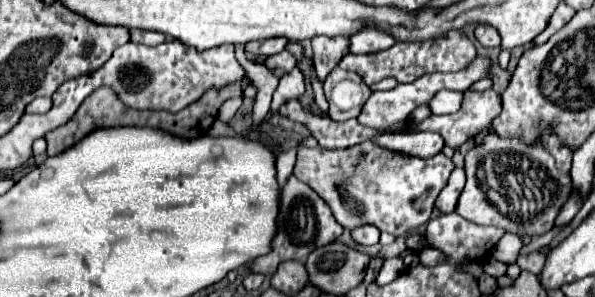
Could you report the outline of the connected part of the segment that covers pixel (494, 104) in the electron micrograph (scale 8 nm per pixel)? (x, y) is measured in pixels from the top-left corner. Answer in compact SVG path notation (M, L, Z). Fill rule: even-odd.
M494 90L466 92L462 108L448 116L430 116L416 130L438 132L452 148L464 144L470 136L476 136L484 128L490 128L492 120L500 112L500 94Z

